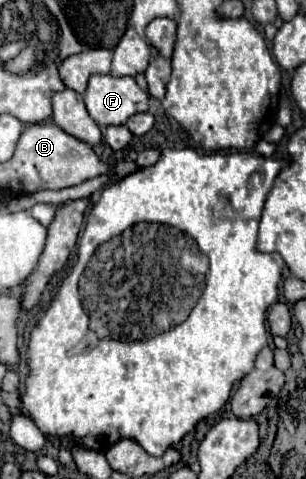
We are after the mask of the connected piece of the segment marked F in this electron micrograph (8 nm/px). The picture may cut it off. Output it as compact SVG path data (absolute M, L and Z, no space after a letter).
M93 75L85 91L85 105L99 127L125 125L135 113L145 113L149 97L133 77Z

